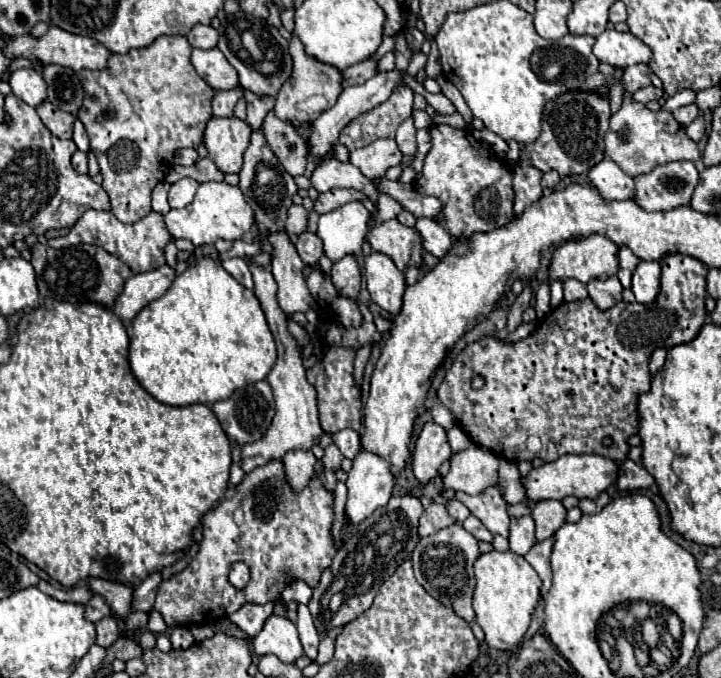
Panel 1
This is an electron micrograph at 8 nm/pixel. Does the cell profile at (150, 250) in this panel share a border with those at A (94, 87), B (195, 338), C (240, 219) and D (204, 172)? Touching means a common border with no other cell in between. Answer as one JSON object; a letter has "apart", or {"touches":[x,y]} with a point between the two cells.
{"A":{"touches":[128,223]},"B":"apart","C":{"touches":[167,228]},"D":"apart"}

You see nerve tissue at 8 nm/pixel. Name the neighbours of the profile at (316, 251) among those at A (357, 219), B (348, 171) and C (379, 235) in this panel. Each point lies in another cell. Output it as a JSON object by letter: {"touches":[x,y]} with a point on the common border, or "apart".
{"A":{"touches":[322,242]},"B":"apart","C":"apart"}

